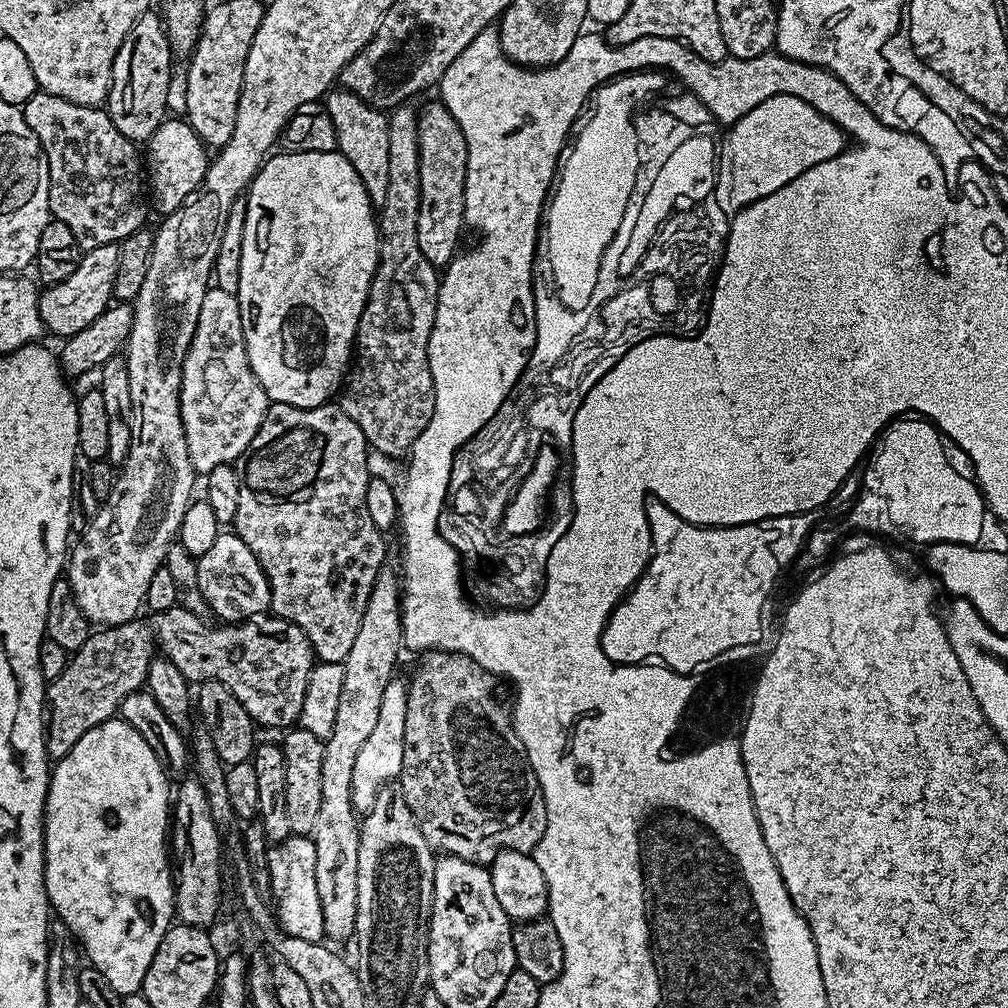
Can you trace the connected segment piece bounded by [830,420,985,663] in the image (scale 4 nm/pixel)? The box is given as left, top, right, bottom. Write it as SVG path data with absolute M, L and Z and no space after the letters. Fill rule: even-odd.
M900 420L892 424L875 441L875 448L882 448L882 456L870 474L878 474L888 486L888 512L894 526L904 536L896 534L880 534L874 528L858 528L850 522L854 520L847 511L842 519L848 528L837 523L831 527L834 546L832 564L848 556L863 560L880 557L890 564L891 568L900 572L903 580L912 580L926 590L926 603L931 611L931 627L943 635L943 644L948 644L947 663L980 662L980 606L964 596L962 592L952 590L944 576L932 566L930 552L924 544L918 542L938 542L938 544L954 544L958 550L981 543L984 537L984 496L976 489L972 480L967 480L954 465L948 461L944 453L944 444L932 424L924 420ZM916 536L916 538L910 538ZM918 536L926 536L930 540L922 540Z

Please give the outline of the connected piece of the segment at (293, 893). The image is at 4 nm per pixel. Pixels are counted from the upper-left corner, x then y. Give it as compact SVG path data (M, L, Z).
M287 836L273 843L268 849L272 900L279 925L287 935L304 938L309 943L325 939L322 922L322 902L318 898L318 878L314 878L314 866L318 854L314 854L314 842L307 836Z

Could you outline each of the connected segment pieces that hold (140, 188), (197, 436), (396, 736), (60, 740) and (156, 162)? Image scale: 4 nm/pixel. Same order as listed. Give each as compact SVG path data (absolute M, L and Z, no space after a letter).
M39 90L23 104L22 109L27 126L30 126L30 130L37 135L49 162L49 210L51 215L57 220L66 222L66 226L70 226L70 231L74 234L74 238L78 238L81 249L87 250L98 246L106 246L107 244L119 244L121 240L125 240L130 234L134 234L138 229L145 227L146 184L145 181L144 184L140 181L140 172L142 176L142 156L141 153L140 156L136 153L137 145L133 141L127 140L122 134L118 134L118 130L114 126L112 119L108 117L107 111L87 104L75 104L66 98L58 98L54 94Z
M209 287L206 298L202 298L202 311L198 313L198 330L188 347L188 356L182 366L180 387L180 413L186 430L186 442L190 450L190 462L197 474L206 474L214 466L239 461L248 451L254 434L262 426L268 413L268 395L258 382L246 354L246 342L242 334L242 314L236 301L236 293L221 288Z
M394 678L382 690L382 706L378 710L378 723L370 738L358 750L358 758L354 758L354 782L352 783L352 801L357 813L368 812L374 806L378 794L386 784L391 784L399 777L402 770L402 750L406 734L406 702L408 701L408 684Z
M141 622L131 624L114 624L93 631L77 652L71 653L66 670L58 674L46 688L46 731L44 741L49 761L64 760L74 746L78 746L78 738L100 724L113 719L119 713L120 704L131 692L141 691L148 678L148 667L152 665L152 632Z
M166 118L154 130L154 134L146 142L146 172L152 175L150 180L150 204L167 214L178 210L182 202L186 202L186 194L194 194L194 190L202 182L210 163L210 152L200 141L198 134L189 126L187 119Z

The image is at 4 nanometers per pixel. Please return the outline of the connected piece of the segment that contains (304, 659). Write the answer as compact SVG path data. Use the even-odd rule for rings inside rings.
M179 606L159 613L155 617L156 636L160 639L160 648L163 659L174 662L178 670L189 682L203 682L206 680L217 680L222 682L246 706L246 714L256 721L257 725L268 728L280 728L287 730L300 719L302 702L306 698L306 686L314 667L312 647L294 622L283 620L275 614L261 614L251 616L248 620L239 622L224 622L215 628L212 622L195 617L190 611Z

